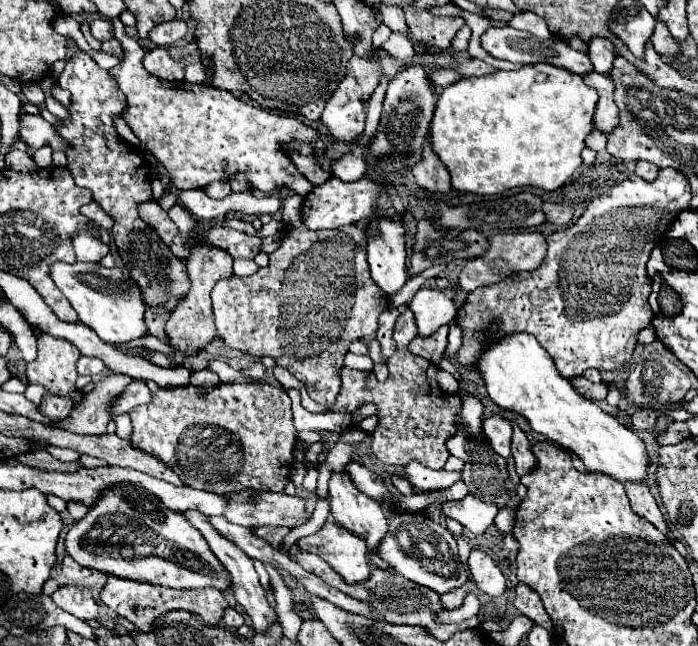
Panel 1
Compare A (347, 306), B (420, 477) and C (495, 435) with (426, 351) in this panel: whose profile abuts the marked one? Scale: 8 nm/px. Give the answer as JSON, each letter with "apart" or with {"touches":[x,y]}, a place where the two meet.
{"A":"apart","B":"apart","C":"apart"}

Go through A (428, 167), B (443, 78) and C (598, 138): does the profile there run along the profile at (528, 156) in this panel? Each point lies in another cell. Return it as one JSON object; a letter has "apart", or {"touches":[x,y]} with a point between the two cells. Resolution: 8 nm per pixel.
{"A":{"touches":[442,163]},"B":{"touches":[451,83]},"C":{"touches":[587,136]}}

